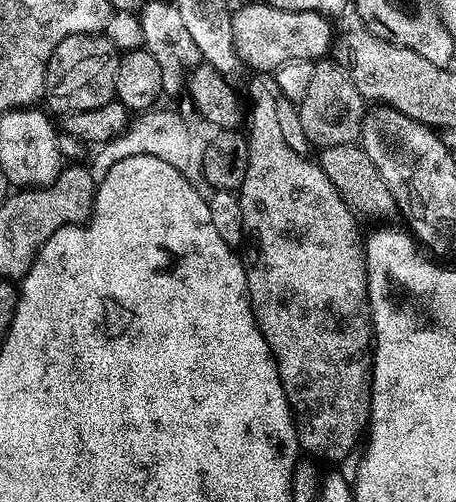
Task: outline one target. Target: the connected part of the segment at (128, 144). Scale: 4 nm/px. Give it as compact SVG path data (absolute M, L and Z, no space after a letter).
M150 109L140 114L132 125L117 139L102 144L96 151L97 155L88 164L92 180L101 183L110 173L112 166L127 157L159 157L159 161L167 161L167 165L175 165L183 177L187 177L190 183L197 185L202 182L201 177L201 153L198 144L193 144L193 131L185 124L181 115L173 111L161 111L162 109Z

